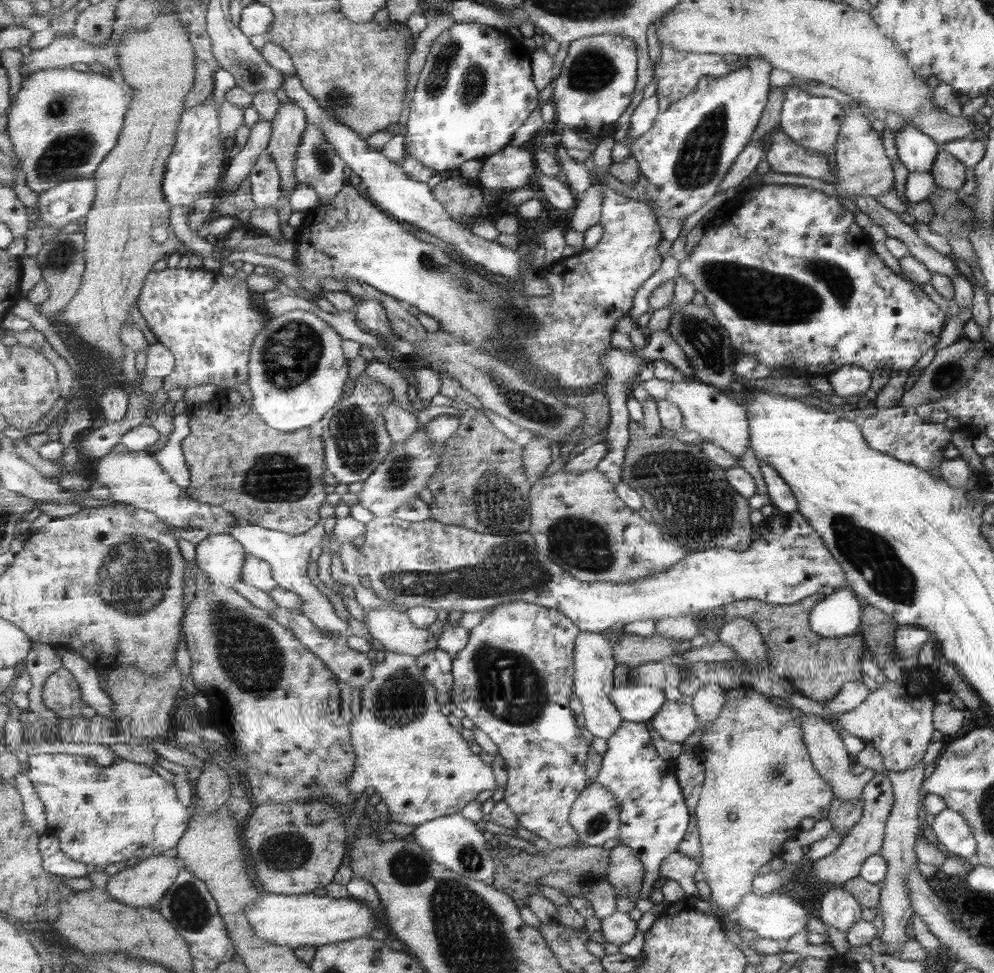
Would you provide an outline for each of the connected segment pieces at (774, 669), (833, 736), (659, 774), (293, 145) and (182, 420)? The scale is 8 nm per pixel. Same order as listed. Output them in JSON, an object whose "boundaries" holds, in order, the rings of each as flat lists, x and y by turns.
{"boundaries":[[[811,594,791,605,771,605,757,600,739,600,725,605,722,622,744,618,758,627,768,648,768,671,771,677,782,679,789,687,811,700,824,703,839,692,843,684,850,680,860,680,860,656,865,649,859,634,849,635,851,642,835,644,833,638,821,638,811,632,808,614,817,602,825,598,823,594]],[[803,713,794,717,800,730,802,730,802,741,805,742,806,749,809,751,810,761,813,763,815,770,831,786,834,798,845,800,845,802,857,802,862,793,862,786,869,778,865,776,865,772,860,773,859,776,851,773,854,759,848,754,837,732,829,723,814,714]],[[623,721,623,724,607,740,604,762,596,782,608,788,620,807,622,821,618,839,629,846,645,866,647,876,636,896,648,898,657,881,661,879,663,860,678,849,685,836,689,814,682,789,675,774,671,774,671,759,663,760,653,744,651,732,645,723]],[[292,99,281,103,272,120,273,135,267,151,273,154,272,157,280,170,282,195,287,192,288,199,297,183,301,183,295,178,294,164,296,150,308,121,306,110]],[[186,412,174,415,175,430,168,435,166,445,155,452,154,458,161,464,171,479,186,489,191,484,192,475,184,455,184,440,192,433,191,418]]]}

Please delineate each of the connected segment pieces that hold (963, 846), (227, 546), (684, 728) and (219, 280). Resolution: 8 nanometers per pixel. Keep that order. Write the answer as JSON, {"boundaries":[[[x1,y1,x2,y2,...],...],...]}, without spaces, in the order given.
{"boundaries":[[[945,808,939,812,933,819,931,830,944,846,945,853,973,860,977,853,977,843,969,824,957,811]],[[216,534,208,535,196,546,196,562,207,574,211,576,213,584,223,582,223,586,235,586,242,581,242,566,245,562,247,552,245,547,233,535]],[[687,698,682,702,666,700,651,722,664,740,682,743,698,726,695,716]],[[166,267,161,271,150,272,137,307,151,333,159,343,173,352,177,360,175,371,164,379,165,392,185,391,187,388,209,384,226,391,233,390,239,384,248,383,253,343,269,322,267,320,269,315,263,309,263,304,260,306,256,304,251,298,251,292,251,288,237,274,232,277,223,276,219,273,219,269,208,271,194,267]]]}

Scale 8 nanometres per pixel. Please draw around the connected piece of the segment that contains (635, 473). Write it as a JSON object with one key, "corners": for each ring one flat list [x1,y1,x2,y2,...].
{"corners":[[640,421,630,422,630,443,622,480,630,484,641,496,644,506,651,510,653,522,661,526,686,552,709,550,713,547,747,550,752,544,751,524,747,520,747,500,726,481,726,472,703,455,701,447,690,441,677,440,670,434,648,435]]}

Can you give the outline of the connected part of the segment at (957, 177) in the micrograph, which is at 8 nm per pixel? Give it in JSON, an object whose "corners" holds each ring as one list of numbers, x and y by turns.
{"corners":[[939,147,929,173,932,175,935,186,947,190,959,190,967,178,967,171,968,168,959,162,959,159,952,154,947,154,947,151]]}

